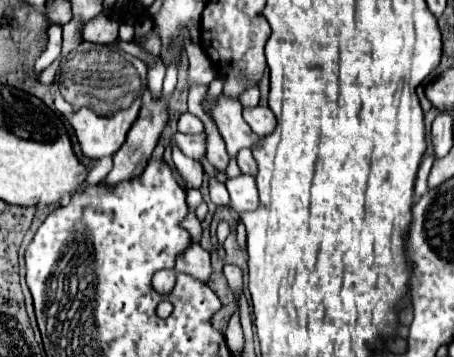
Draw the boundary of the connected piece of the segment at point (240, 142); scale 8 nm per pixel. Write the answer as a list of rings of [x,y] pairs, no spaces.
[[[220,96],[210,106],[210,112],[232,158],[236,158],[242,148],[254,150],[260,146],[260,138],[242,118],[242,104],[238,100],[228,100],[226,96]]]

